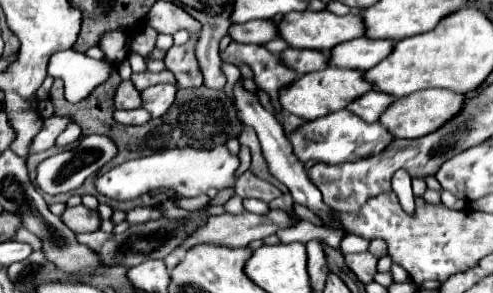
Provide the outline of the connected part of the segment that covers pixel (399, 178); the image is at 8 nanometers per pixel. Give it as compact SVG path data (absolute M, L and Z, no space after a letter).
M397 170L393 174L393 190L399 196L403 210L413 214L415 198L413 198L413 190L411 190L411 176L407 174L407 170Z

